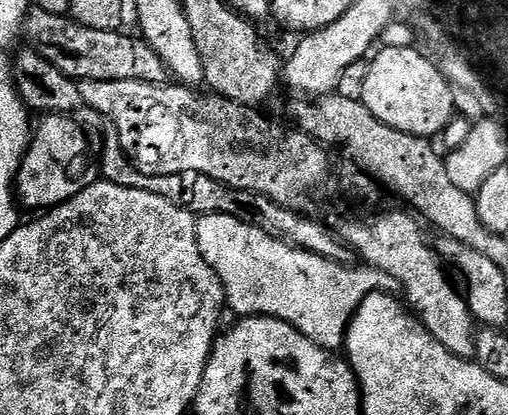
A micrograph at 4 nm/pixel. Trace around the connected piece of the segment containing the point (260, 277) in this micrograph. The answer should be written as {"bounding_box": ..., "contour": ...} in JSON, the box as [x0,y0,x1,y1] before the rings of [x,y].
{"bounding_box":[197,215,399,351],"contour":[[[204,215],[197,218],[198,246],[208,267],[218,276],[226,293],[226,305],[239,318],[275,317],[300,331],[321,349],[338,351],[343,348],[346,329],[354,312],[368,295],[399,292],[398,280],[379,269],[359,264],[359,269],[346,269],[345,264],[329,261],[315,253],[264,235],[232,215]]]}

